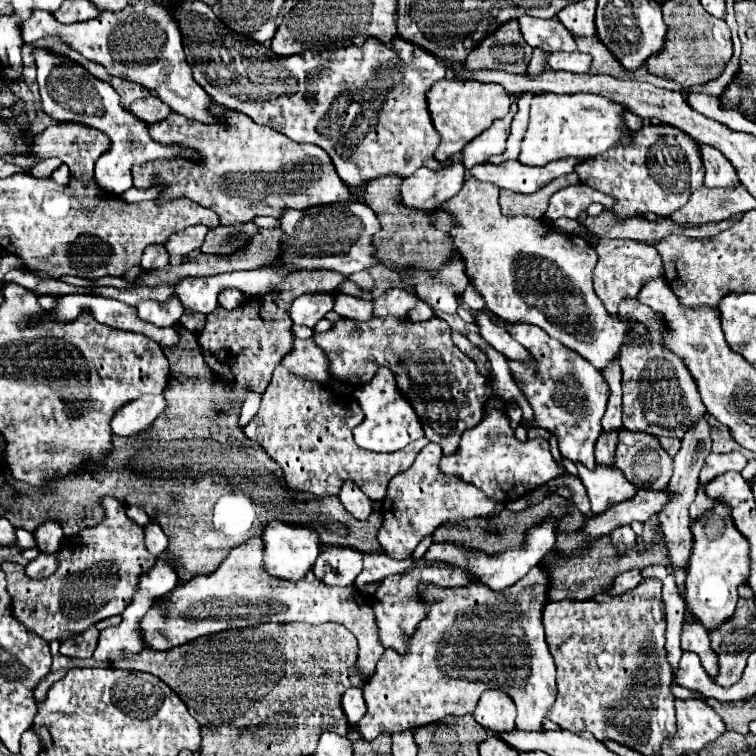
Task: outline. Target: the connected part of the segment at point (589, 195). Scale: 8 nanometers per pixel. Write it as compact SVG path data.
M577 185L577 187L567 187L557 191L551 197L549 209L545 213L543 219L547 219L549 223L557 221L559 217L571 217L577 219L591 203L601 203L605 209L613 209L615 199L611 195L605 195L597 189L591 189L587 185Z

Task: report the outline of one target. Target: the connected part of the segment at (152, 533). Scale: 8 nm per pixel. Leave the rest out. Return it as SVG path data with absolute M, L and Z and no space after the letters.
M149 519L149 523L143 529L145 529L145 547L149 549L149 553L153 553L155 557L161 555L167 549L167 537L163 529L159 529L159 523L155 519Z

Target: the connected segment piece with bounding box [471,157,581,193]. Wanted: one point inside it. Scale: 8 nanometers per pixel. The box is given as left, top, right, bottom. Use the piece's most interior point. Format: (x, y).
(512, 175)

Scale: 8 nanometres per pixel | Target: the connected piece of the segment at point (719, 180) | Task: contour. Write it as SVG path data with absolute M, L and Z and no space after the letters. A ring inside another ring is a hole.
M699 145L699 149L701 149L703 165L705 165L707 187L737 187L739 185L733 165L723 157L721 151L709 145Z

